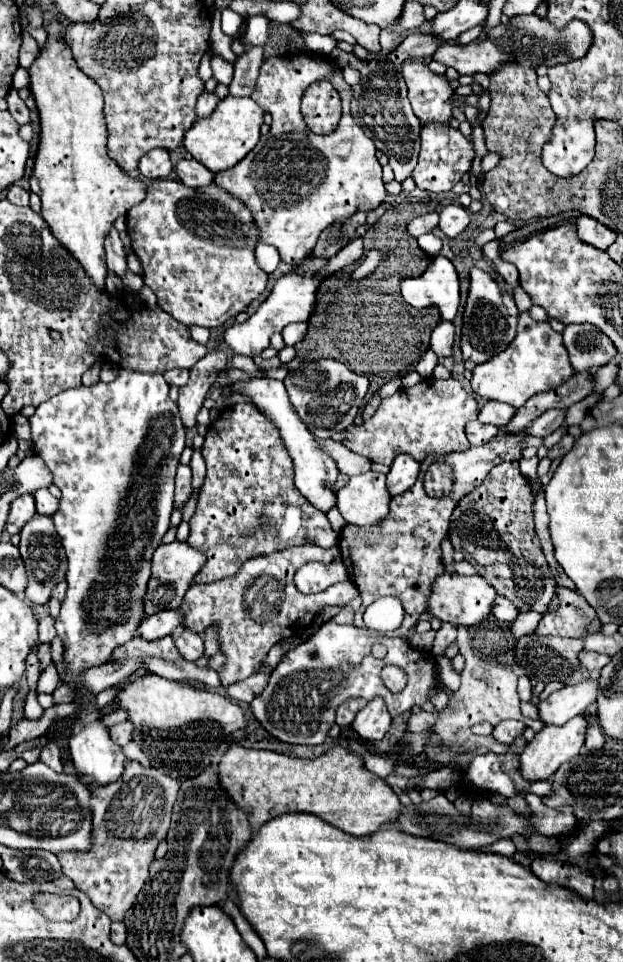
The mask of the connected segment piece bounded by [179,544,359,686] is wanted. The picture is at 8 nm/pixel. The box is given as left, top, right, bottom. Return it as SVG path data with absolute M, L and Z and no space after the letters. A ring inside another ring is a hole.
M317 544L293 546L275 554L247 560L241 566L239 574L235 574L233 578L223 578L211 584L193 584L187 590L179 606L183 626L197 634L205 634L205 630L211 624L217 626L219 650L225 656L225 666L217 672L223 686L229 686L255 674L271 646L275 646L279 640L287 636L293 636L297 630L309 626L321 608L345 606L359 595L359 590L351 579L333 584L325 592L319 592L315 596L305 596L295 588L293 576L295 570L299 570L299 566L307 562L331 564L337 554L337 546L327 550L319 548Z

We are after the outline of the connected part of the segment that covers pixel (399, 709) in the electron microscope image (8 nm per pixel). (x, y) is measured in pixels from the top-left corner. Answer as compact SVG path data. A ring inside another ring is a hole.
M333 620L325 622L307 642L295 646L281 658L277 668L269 674L269 682L263 694L255 696L251 702L253 716L271 736L275 736L281 742L315 746L325 742L329 728L335 724L335 710L347 698L363 696L365 700L371 700L375 696L381 696L393 718L403 712L409 712L415 704L419 706L427 702L429 694L437 690L437 674L433 658L413 648L407 654L409 646L401 640L395 640L389 642L391 648L387 656L383 660L377 660L371 656L371 646L375 642L377 636L369 636L363 628L341 626L335 624ZM403 662L411 662L411 666L405 666ZM387 664L401 666L409 676L409 684L399 694L391 694L381 684L379 670Z

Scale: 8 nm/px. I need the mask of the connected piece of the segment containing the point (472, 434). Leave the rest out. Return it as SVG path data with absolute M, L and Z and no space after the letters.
M473 420L473 422L469 422L465 426L465 434L467 434L467 440L473 446L481 446L481 444L489 442L491 438L495 438L499 434L499 428L497 426L491 426L491 424L481 424L481 422Z

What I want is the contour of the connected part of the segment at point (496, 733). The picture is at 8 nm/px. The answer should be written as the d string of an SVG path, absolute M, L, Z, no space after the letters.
M505 720L505 722L499 722L499 724L493 728L491 736L493 736L497 742L501 742L501 744L511 744L517 736L523 734L523 730L525 730L525 724L523 724L523 722Z

